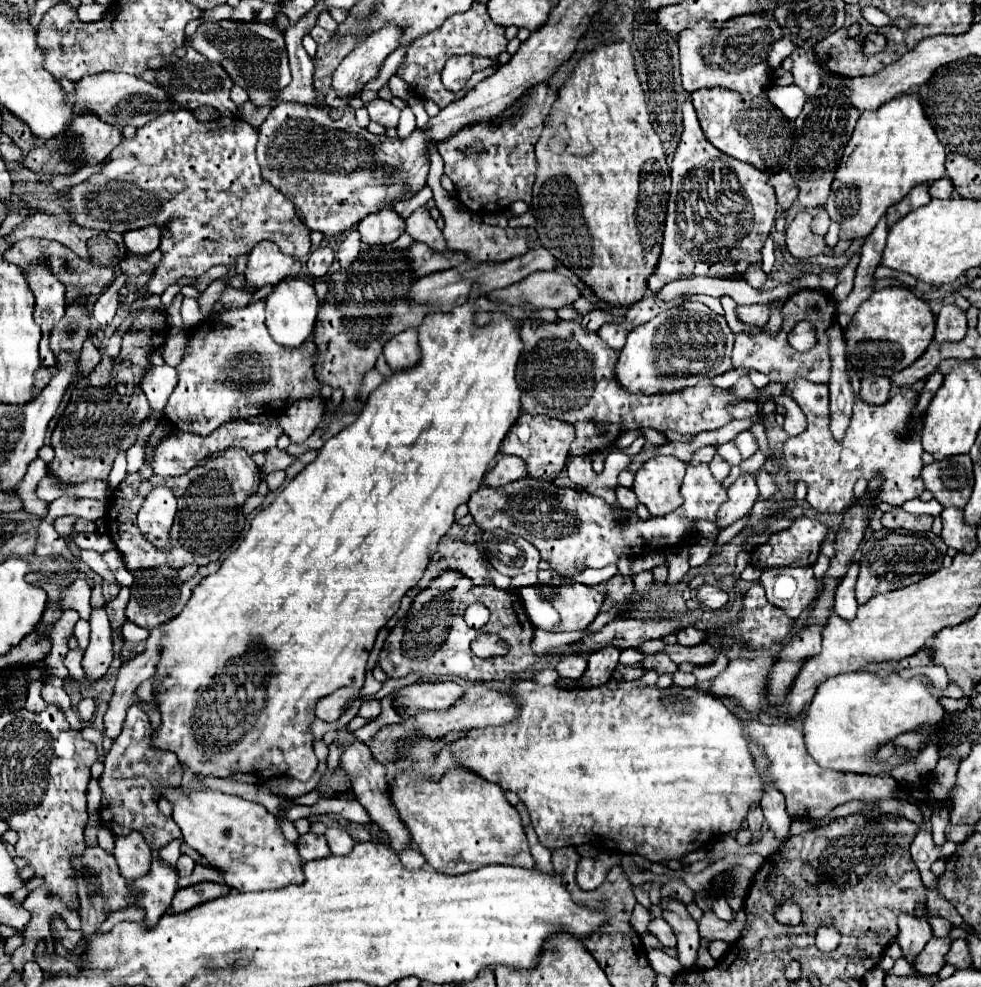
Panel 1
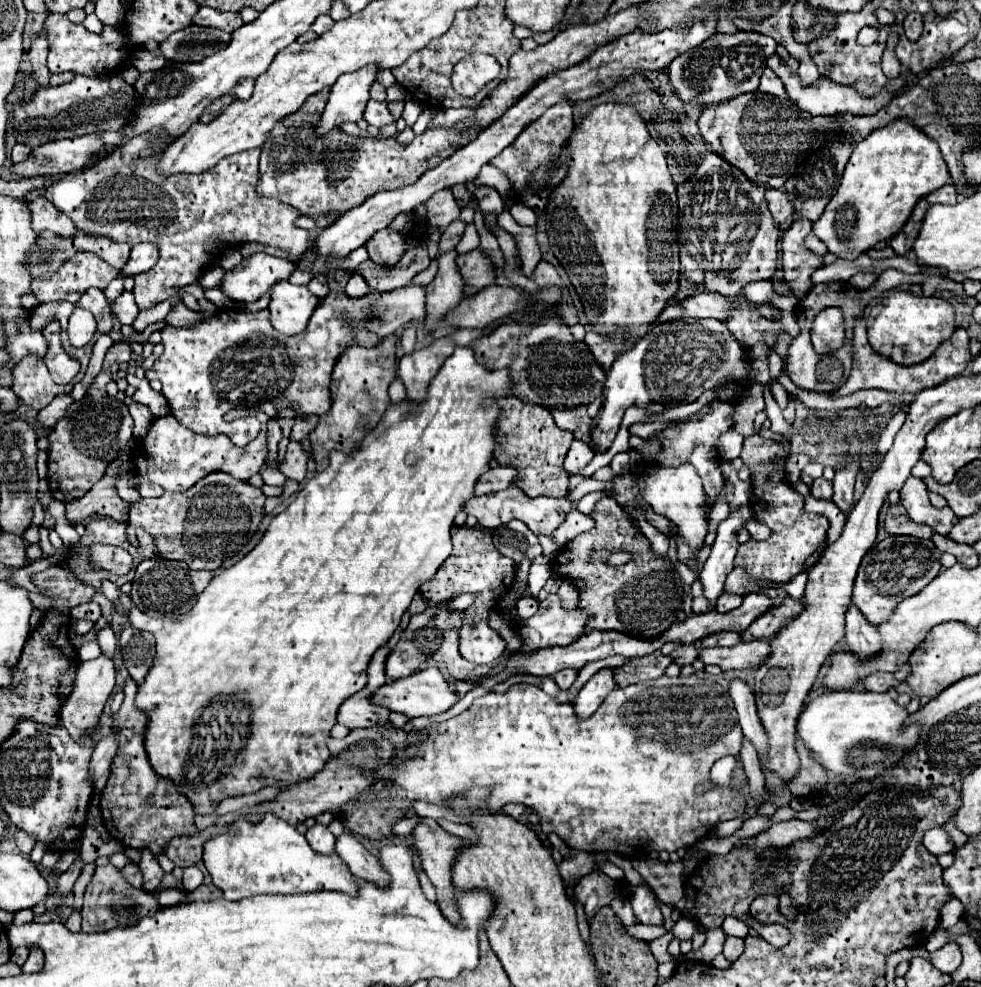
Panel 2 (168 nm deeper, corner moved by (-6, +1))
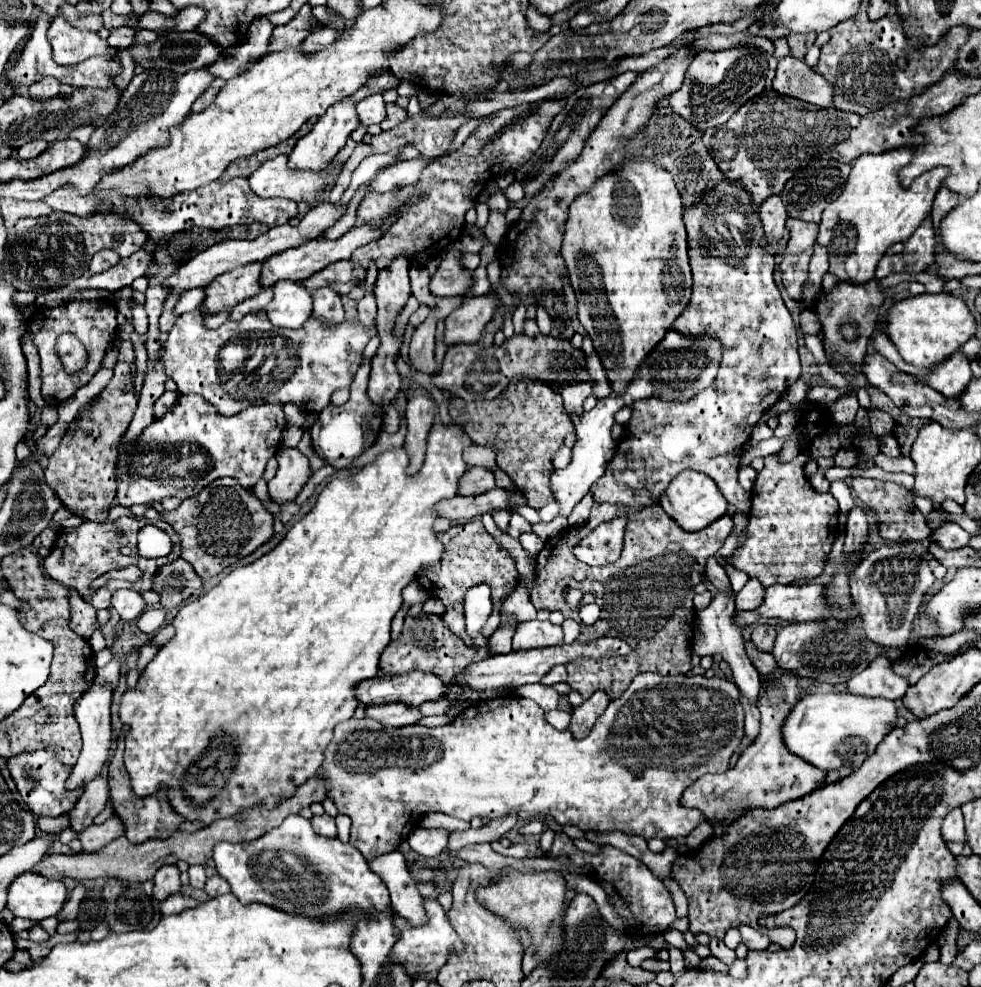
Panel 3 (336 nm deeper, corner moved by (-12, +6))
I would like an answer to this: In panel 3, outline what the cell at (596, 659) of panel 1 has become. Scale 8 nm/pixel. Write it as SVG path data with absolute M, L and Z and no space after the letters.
M597 691L581 707L577 707L573 711L573 717L571 717L571 733L573 733L573 737L575 739L587 737L589 731L593 729L595 721L603 715L607 705L609 705L609 697L603 691Z

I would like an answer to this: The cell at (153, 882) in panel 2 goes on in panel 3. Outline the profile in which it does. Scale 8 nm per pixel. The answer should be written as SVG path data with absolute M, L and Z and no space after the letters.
M161 867L155 873L155 887L153 887L153 897L157 901L165 901L171 895L177 895L181 891L181 881L179 881L179 869L173 867Z

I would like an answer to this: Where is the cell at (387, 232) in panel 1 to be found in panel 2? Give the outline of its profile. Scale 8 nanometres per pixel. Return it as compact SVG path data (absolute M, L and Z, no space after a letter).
M383 228L381 232L369 238L365 248L369 252L369 258L373 258L373 262L383 264L383 266L393 266L397 264L397 260L403 256L405 248L409 246L407 242L409 240L405 240L405 234Z

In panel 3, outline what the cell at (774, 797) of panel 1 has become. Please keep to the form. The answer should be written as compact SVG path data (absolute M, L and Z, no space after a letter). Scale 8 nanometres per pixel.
M717 591L713 595L713 601L707 609L697 613L697 627L695 627L695 637L693 637L693 653L703 657L703 655L711 655L711 653L721 653L723 659L729 663L731 671L733 671L733 681L739 687L739 691L743 695L747 695L749 699L753 699L753 703L757 701L759 689L761 689L761 681L759 681L759 673L753 667L753 663L749 661L747 653L745 653L745 641L741 635L741 627L735 625L733 621L733 613L735 613L735 603L729 595L723 595L721 591Z

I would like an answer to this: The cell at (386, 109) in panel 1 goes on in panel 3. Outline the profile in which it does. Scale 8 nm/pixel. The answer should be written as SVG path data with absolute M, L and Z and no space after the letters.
M379 93L371 95L371 97L365 97L363 101L357 103L357 117L359 121L369 127L373 123L381 123L385 119L385 101Z

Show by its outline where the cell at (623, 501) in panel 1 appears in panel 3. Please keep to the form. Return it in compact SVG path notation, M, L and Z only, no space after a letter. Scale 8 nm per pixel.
M711 557L711 559L707 561L705 569L707 569L707 577L709 577L709 581L713 583L713 587L715 587L717 591L727 591L729 595L735 595L733 589L731 589L731 583L729 583L729 577L727 577L725 569L715 561L715 557Z

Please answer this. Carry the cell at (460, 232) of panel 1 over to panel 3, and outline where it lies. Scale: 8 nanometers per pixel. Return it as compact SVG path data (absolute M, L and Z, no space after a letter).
M449 249L441 255L441 265L431 277L429 291L437 297L465 295L471 287L471 281L471 273L461 267L461 253L457 249Z

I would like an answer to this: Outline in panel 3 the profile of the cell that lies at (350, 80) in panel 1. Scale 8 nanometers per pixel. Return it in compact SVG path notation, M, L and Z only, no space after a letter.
M347 97L341 99L339 103L335 103L333 107L327 109L327 113L323 117L319 117L319 121L315 123L313 131L305 137L301 137L293 149L293 153L289 155L289 167L291 169L299 169L299 171L323 171L333 157L339 153L339 149L345 145L345 141L349 139L351 131L357 129L361 123L355 115L355 103Z

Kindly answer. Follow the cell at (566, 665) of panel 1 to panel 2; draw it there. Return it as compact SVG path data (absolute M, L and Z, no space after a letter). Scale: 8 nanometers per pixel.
M567 668L567 670L553 674L553 680L557 682L559 688L569 688L575 682L575 678L577 678L577 670L573 670L573 668Z

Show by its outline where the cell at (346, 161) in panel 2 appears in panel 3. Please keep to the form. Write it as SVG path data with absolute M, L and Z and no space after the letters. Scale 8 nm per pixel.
M279 155L261 165L249 177L249 185L257 197L285 197L297 203L317 203L323 197L325 181L333 177L333 163L319 173L291 171L287 167L287 155Z

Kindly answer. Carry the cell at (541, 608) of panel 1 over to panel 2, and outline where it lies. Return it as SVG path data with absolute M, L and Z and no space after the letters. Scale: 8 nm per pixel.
M539 556L537 560L533 560L531 570L529 570L529 592L533 598L539 596L539 590L545 586L545 582L551 576L551 562L545 556Z

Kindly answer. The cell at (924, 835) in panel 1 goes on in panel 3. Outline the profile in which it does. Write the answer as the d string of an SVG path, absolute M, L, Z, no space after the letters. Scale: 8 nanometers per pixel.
M953 809L945 819L943 819L943 839L945 841L957 841L965 843L965 823L963 823L963 813L961 809Z

